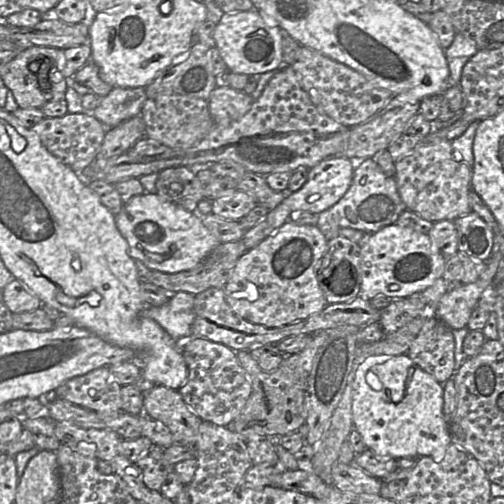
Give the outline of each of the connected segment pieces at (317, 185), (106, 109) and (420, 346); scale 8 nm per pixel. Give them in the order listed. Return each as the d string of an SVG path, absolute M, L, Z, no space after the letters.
M343 156L326 158L309 169L305 184L297 191L288 193L286 198L256 225L248 229L241 239L247 250L254 248L266 237L271 235L286 221L294 210L305 210L319 214L335 205L347 192L352 183L356 161L351 161Z
M144 87L113 88L101 98L94 110L84 110L83 113L94 116L106 128L113 128L124 120L140 115L146 99Z
M427 316L407 355L438 382L444 383L454 374L455 340L452 329L435 316Z

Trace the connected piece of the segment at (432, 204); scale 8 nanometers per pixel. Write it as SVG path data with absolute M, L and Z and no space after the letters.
M451 141L420 143L412 152L397 163L396 185L399 195L408 210L432 223L462 217L471 211L471 168L459 155L454 155Z

